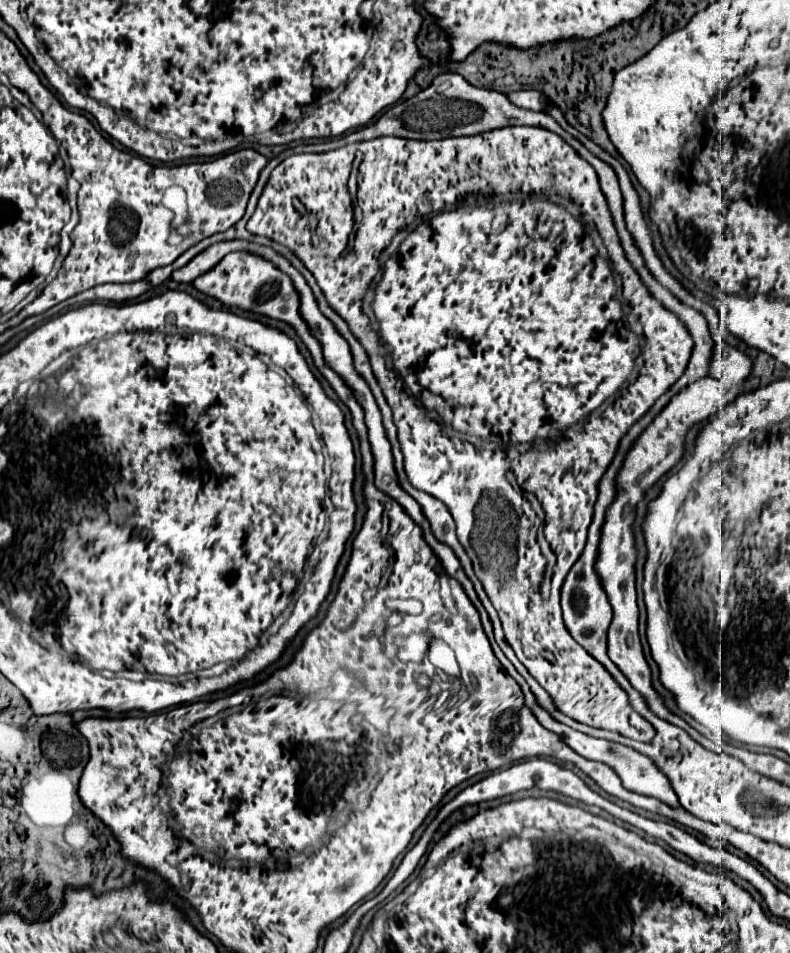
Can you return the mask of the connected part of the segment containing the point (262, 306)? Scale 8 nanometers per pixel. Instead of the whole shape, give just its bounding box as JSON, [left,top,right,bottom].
[193,252,367,430]

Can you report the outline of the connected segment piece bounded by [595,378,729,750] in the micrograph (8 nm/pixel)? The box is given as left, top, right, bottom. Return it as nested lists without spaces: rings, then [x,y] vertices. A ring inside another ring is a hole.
[[[703,378],[703,382],[695,382],[693,386],[687,386],[683,392],[679,392],[655,418],[655,422],[639,436],[639,442],[635,442],[635,450],[627,454],[627,462],[623,464],[623,470],[619,472],[619,498],[615,498],[615,504],[607,510],[607,522],[603,524],[603,538],[599,544],[599,562],[597,570],[599,576],[603,576],[603,586],[611,598],[613,606],[613,622],[609,626],[609,658],[619,666],[619,670],[633,682],[633,688],[643,694],[649,708],[663,720],[687,730],[687,734],[697,740],[701,746],[711,750],[711,742],[699,734],[695,728],[691,728],[683,718],[675,716],[667,710],[663,698],[653,688],[651,682],[651,668],[643,656],[643,646],[637,632],[637,620],[639,620],[639,608],[637,608],[637,590],[635,590],[635,562],[637,562],[637,548],[635,548],[635,536],[633,536],[633,522],[637,516],[637,504],[643,500],[645,492],[663,476],[667,474],[685,452],[685,436],[689,428],[697,422],[707,420],[709,416],[725,410],[729,404],[725,384],[715,378]]]

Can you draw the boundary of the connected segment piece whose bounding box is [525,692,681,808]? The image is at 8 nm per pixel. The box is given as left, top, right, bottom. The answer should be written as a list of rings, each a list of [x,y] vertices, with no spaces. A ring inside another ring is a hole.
[[[525,692],[525,698],[527,698],[527,700],[525,700],[525,706],[531,708],[531,712],[535,714],[535,718],[537,718],[547,730],[559,734],[559,736],[563,738],[563,742],[567,742],[567,746],[571,746],[577,754],[585,756],[587,760],[597,760],[597,762],[603,762],[603,764],[607,764],[609,768],[613,768],[615,774],[621,778],[621,782],[623,782],[623,786],[625,786],[627,790],[637,792],[637,794],[643,794],[643,796],[653,796],[653,798],[659,798],[661,802],[667,802],[667,806],[681,808],[679,798],[677,798],[677,794],[673,792],[673,788],[671,788],[667,776],[661,774],[661,770],[659,770],[647,756],[635,752],[635,750],[631,750],[631,748],[627,748],[627,746],[623,746],[623,744],[615,744],[615,742],[609,742],[609,740],[591,738],[591,736],[587,736],[587,734],[581,734],[581,732],[577,732],[577,730],[573,730],[573,728],[569,728],[569,726],[565,726],[565,724],[553,720],[553,718],[537,704],[537,700],[535,700],[535,696],[533,696],[531,692]]]

